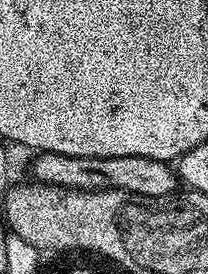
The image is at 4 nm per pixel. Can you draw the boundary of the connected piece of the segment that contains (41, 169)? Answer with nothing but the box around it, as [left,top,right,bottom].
[30,152,180,198]

